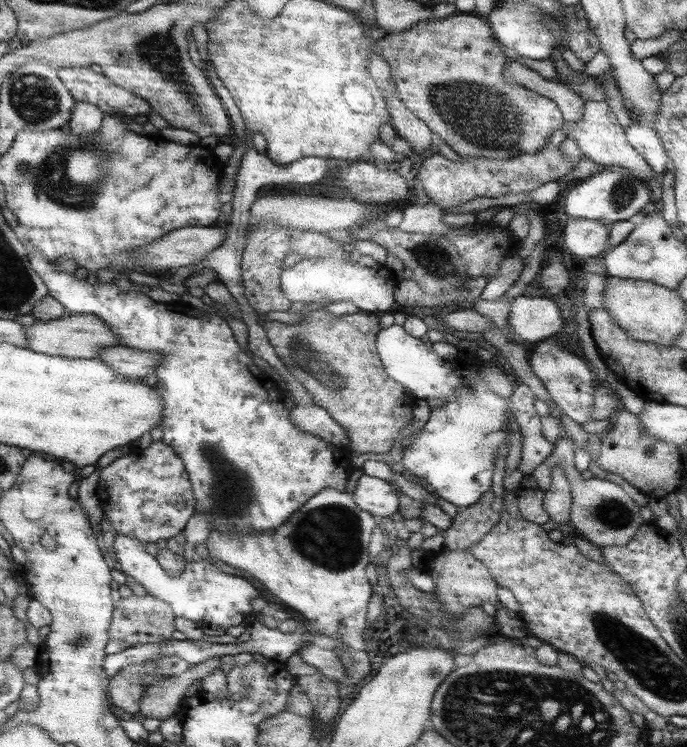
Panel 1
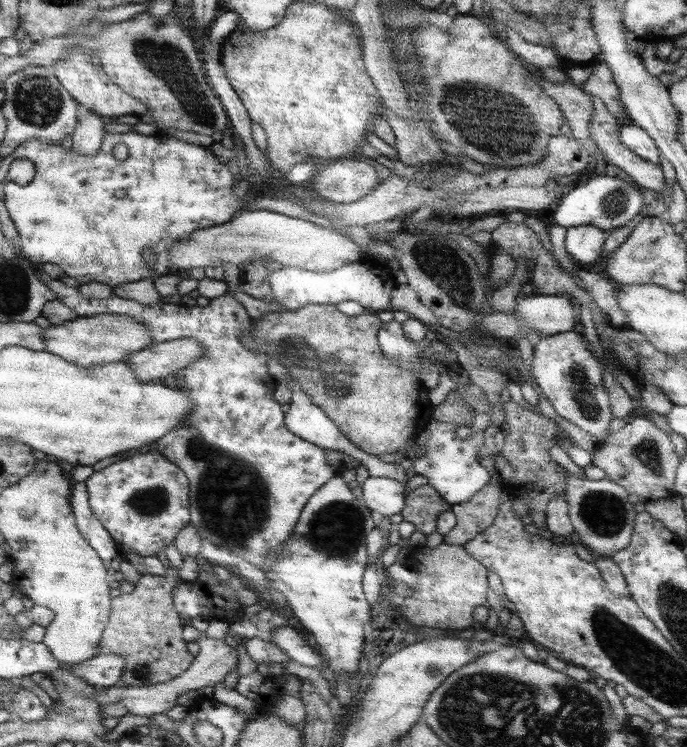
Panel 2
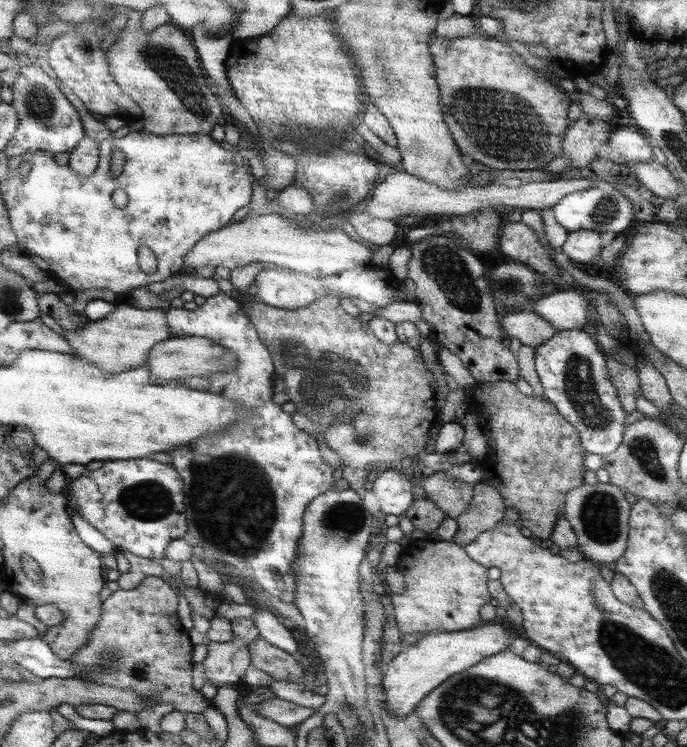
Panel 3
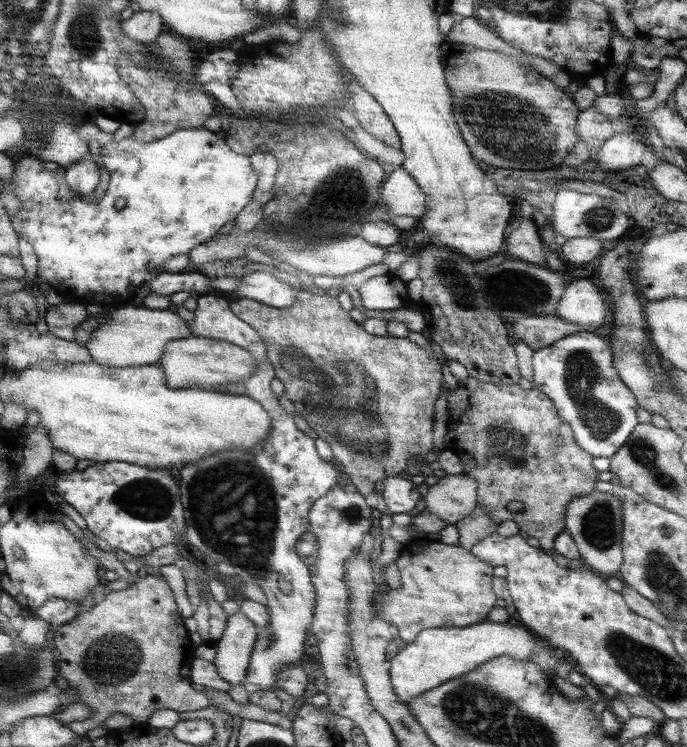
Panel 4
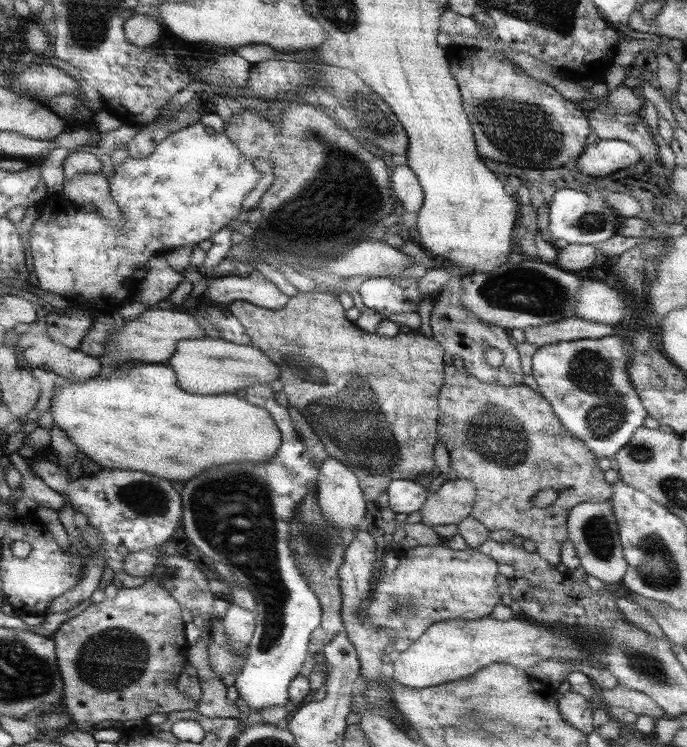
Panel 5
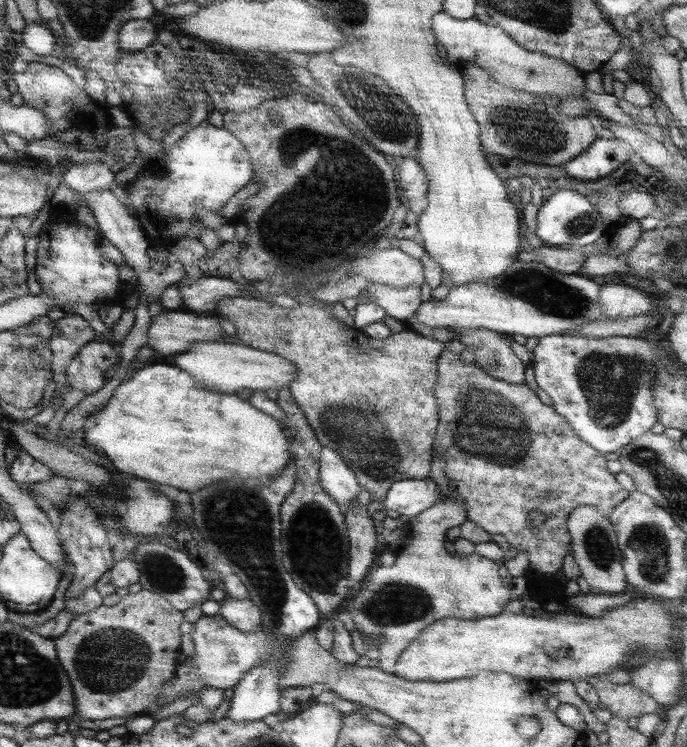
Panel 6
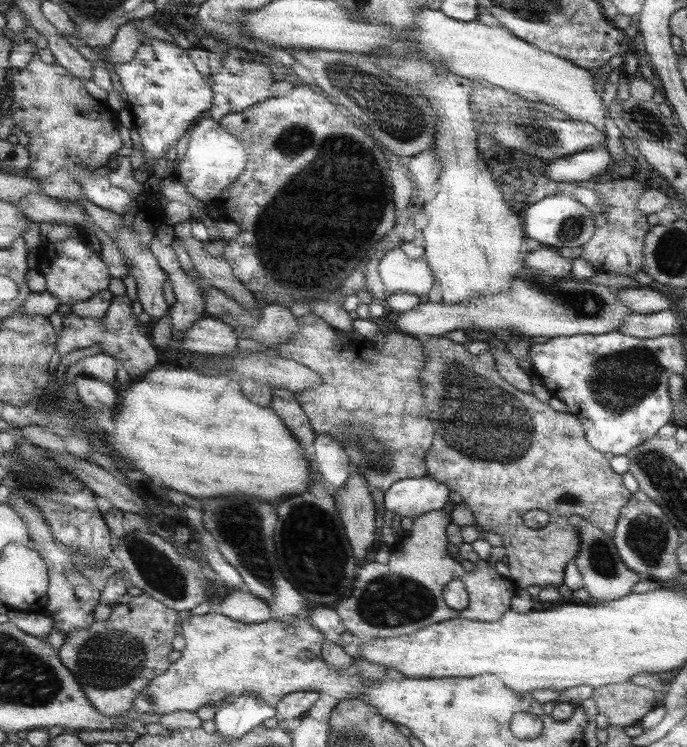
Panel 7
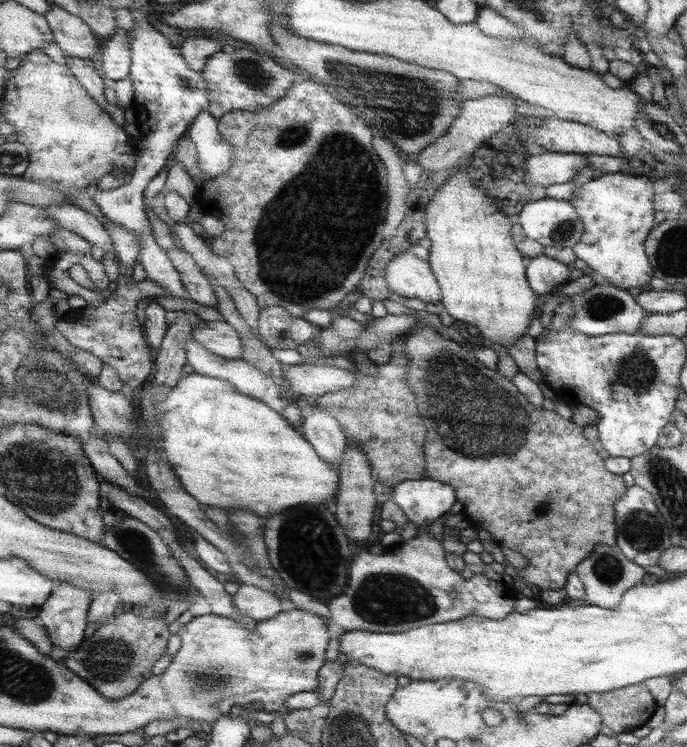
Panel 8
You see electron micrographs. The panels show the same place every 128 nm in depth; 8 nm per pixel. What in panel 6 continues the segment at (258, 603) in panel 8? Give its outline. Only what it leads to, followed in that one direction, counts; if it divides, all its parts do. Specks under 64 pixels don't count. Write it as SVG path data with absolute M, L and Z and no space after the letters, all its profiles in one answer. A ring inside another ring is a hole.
M249 599L245 600L223 600L220 602L218 613L230 626L238 628L240 632L252 632L262 623L260 608Z

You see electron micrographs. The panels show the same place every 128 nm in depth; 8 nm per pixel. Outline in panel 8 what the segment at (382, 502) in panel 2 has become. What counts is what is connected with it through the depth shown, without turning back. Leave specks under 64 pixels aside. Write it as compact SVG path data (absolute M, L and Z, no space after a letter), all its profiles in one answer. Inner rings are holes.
M431 479L408 480L393 486L391 500L417 527L429 526L450 512L457 501L454 490Z

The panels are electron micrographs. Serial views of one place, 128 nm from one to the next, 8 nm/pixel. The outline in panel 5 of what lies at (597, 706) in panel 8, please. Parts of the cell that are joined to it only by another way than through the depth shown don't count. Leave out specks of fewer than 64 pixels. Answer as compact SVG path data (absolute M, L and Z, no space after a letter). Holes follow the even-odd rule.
M620 684L610 688L610 690L599 689L602 696L602 704L617 706L618 708L626 708L639 714L640 716L652 716L652 718L666 718L667 714L646 694L630 690L626 686Z

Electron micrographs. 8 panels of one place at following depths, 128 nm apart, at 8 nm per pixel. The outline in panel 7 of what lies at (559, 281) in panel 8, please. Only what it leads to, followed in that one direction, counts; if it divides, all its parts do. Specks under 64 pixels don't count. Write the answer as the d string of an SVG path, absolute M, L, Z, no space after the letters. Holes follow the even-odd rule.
M542 246L524 255L524 258L529 272L544 273L544 276L554 278L571 278L572 260L563 258L555 248Z

